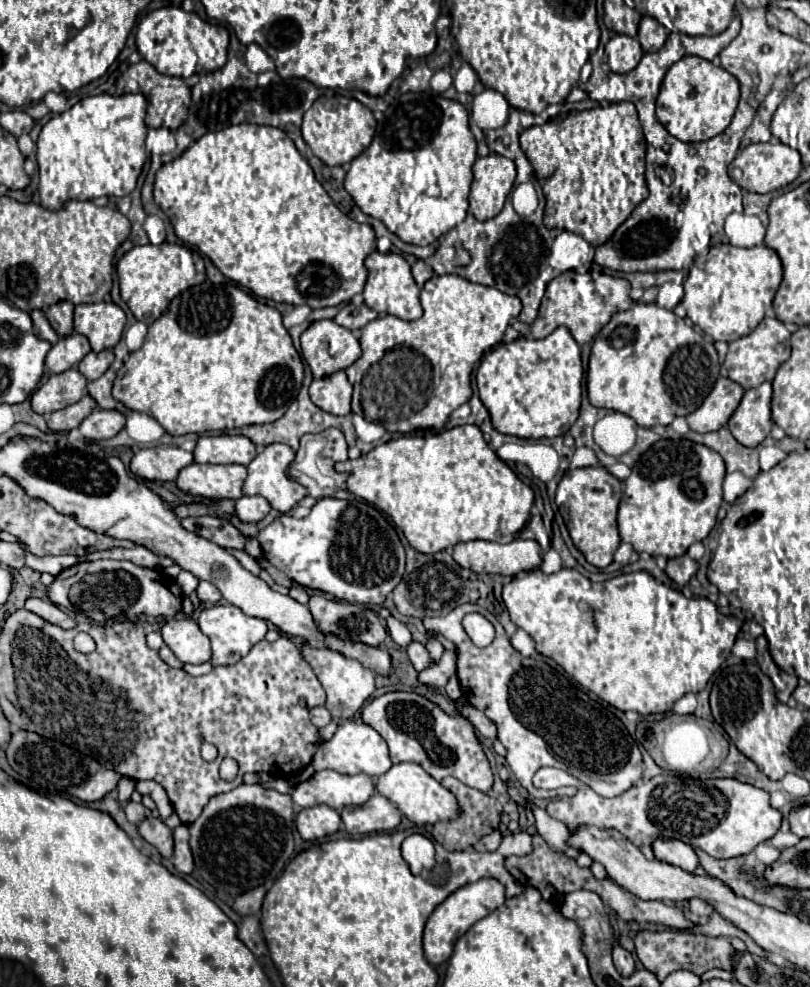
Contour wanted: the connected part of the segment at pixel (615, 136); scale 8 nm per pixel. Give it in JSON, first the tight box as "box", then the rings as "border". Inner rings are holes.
{"box":[520,101,648,247],"border":[[[626,101],[624,103],[610,103],[608,107],[596,107],[596,109],[588,109],[588,111],[576,111],[576,113],[564,115],[564,117],[550,119],[544,125],[526,129],[520,135],[520,145],[522,145],[522,151],[526,153],[528,161],[532,163],[532,167],[536,171],[536,179],[538,179],[538,183],[540,183],[544,195],[546,195],[546,211],[544,211],[543,223],[548,229],[566,229],[566,231],[572,231],[572,233],[580,233],[590,245],[598,247],[598,245],[606,243],[612,237],[612,233],[628,219],[628,215],[632,213],[632,209],[648,197],[648,189],[645,181],[646,141],[644,141],[640,119],[638,119],[638,111],[636,111],[636,107],[632,103],[626,103]]]}

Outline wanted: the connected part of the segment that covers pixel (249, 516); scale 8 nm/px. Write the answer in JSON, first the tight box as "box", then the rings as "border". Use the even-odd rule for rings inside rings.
{"box":[236,495,270,523],"border":[[[254,495],[254,497],[240,497],[236,501],[236,517],[242,523],[260,523],[266,515],[270,513],[270,505],[264,497]]]}

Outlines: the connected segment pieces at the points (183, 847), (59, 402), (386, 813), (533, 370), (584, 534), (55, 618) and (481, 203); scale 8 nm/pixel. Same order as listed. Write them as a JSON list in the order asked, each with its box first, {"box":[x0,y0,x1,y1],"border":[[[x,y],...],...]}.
[{"box":[174,825,194,873],"border":[[[178,825],[174,829],[174,867],[180,873],[192,873],[194,869],[194,859],[192,859],[192,851],[188,847],[188,827],[186,825]]]},{"box":[32,369,86,415],"border":[[[68,369],[60,375],[50,375],[44,385],[32,393],[32,409],[38,415],[74,405],[86,395],[86,377],[78,369]]]},{"box":[342,793,402,837],"border":[[[376,793],[360,807],[346,807],[342,811],[342,821],[346,825],[346,831],[356,837],[356,833],[368,835],[380,831],[394,831],[398,829],[402,815],[390,799]]]},{"box":[476,327,582,439],"border":[[[558,327],[546,339],[530,341],[520,337],[486,353],[476,383],[494,429],[522,439],[540,439],[564,435],[578,419],[582,375],[580,347],[566,327]]]},{"box":[555,467,622,567],"border":[[[582,467],[568,469],[558,483],[555,504],[558,505],[562,519],[570,531],[576,549],[594,567],[608,567],[612,563],[614,551],[620,545],[620,535],[616,527],[618,503],[622,497],[622,481],[612,477],[604,467]]]},{"box":[24,597,76,629],"border":[[[30,597],[24,607],[26,607],[28,611],[40,615],[42,619],[46,619],[46,621],[62,627],[62,629],[72,629],[72,627],[76,627],[76,621],[74,621],[70,615],[66,615],[60,607],[56,607],[54,603],[50,603],[50,601],[42,601],[42,599]]]},{"box":[470,155,516,221],"border":[[[504,155],[478,157],[474,163],[474,181],[470,189],[470,211],[478,221],[494,219],[512,191],[516,165]]]}]

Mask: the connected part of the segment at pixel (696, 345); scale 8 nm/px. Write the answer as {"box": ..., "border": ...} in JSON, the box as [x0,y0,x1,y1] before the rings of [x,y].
{"box":[586,301,720,427],"border":[[[682,301],[672,311],[662,309],[656,303],[634,303],[632,309],[616,313],[610,323],[594,337],[590,365],[586,373],[588,399],[594,407],[620,411],[632,417],[640,427],[654,427],[670,425],[674,417],[686,417],[702,405],[720,375],[720,361],[714,349],[716,341],[688,319]]]}

